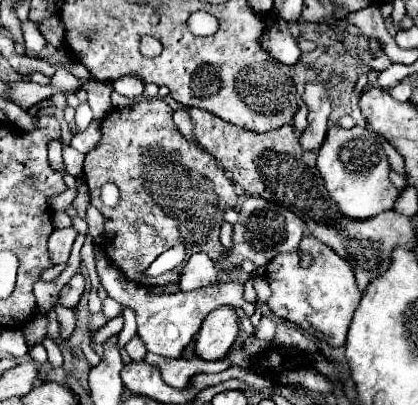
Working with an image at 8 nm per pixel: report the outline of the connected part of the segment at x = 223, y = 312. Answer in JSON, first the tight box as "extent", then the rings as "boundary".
{"extent":[196,306,238,360],"boundary":[[[232,306],[216,308],[206,316],[196,336],[196,354],[202,360],[220,360],[238,336],[238,316]]]}

